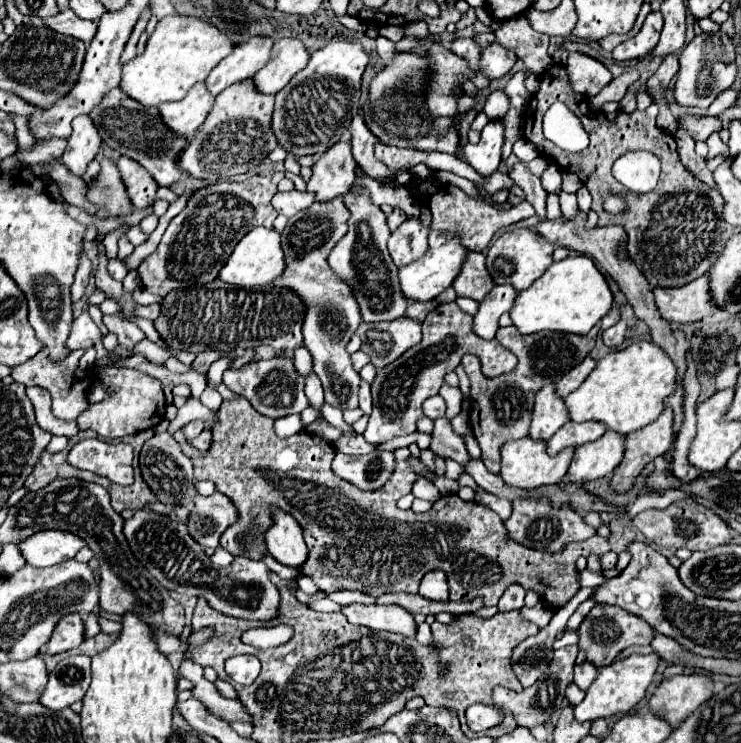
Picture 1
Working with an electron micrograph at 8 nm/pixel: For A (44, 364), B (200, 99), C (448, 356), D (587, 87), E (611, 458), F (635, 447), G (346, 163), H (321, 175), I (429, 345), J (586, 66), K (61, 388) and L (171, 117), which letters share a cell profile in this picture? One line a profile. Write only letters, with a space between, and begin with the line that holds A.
A K
B L
C I
D J
E
F
G H

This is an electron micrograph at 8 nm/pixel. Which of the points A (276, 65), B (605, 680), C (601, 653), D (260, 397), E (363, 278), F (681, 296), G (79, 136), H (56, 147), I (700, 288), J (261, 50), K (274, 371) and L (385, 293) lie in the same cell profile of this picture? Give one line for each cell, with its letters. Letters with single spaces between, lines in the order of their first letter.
A
B
C
D K
E L
F I
G
H
J

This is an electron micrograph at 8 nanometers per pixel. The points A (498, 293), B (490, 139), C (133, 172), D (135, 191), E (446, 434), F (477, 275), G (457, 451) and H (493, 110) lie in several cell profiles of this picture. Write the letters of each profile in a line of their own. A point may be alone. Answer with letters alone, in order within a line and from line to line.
A
B
C D
E G
F
H

